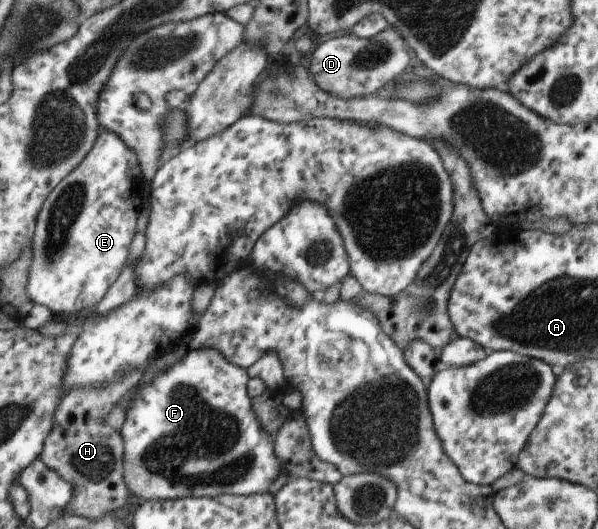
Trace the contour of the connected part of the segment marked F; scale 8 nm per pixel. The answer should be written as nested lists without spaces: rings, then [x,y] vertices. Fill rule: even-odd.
[[[212,348],[187,349],[182,359],[170,365],[162,373],[158,373],[149,383],[138,388],[134,395],[132,395],[130,404],[125,409],[126,420],[119,431],[123,443],[124,479],[131,493],[147,501],[158,501],[175,500],[188,496],[203,498],[222,494],[261,494],[268,491],[270,483],[282,473],[282,469],[275,456],[274,437],[260,425],[259,419],[255,416],[255,412],[252,409],[252,397],[248,395],[246,388],[249,378],[247,368],[241,368],[230,363],[218,350]]]

